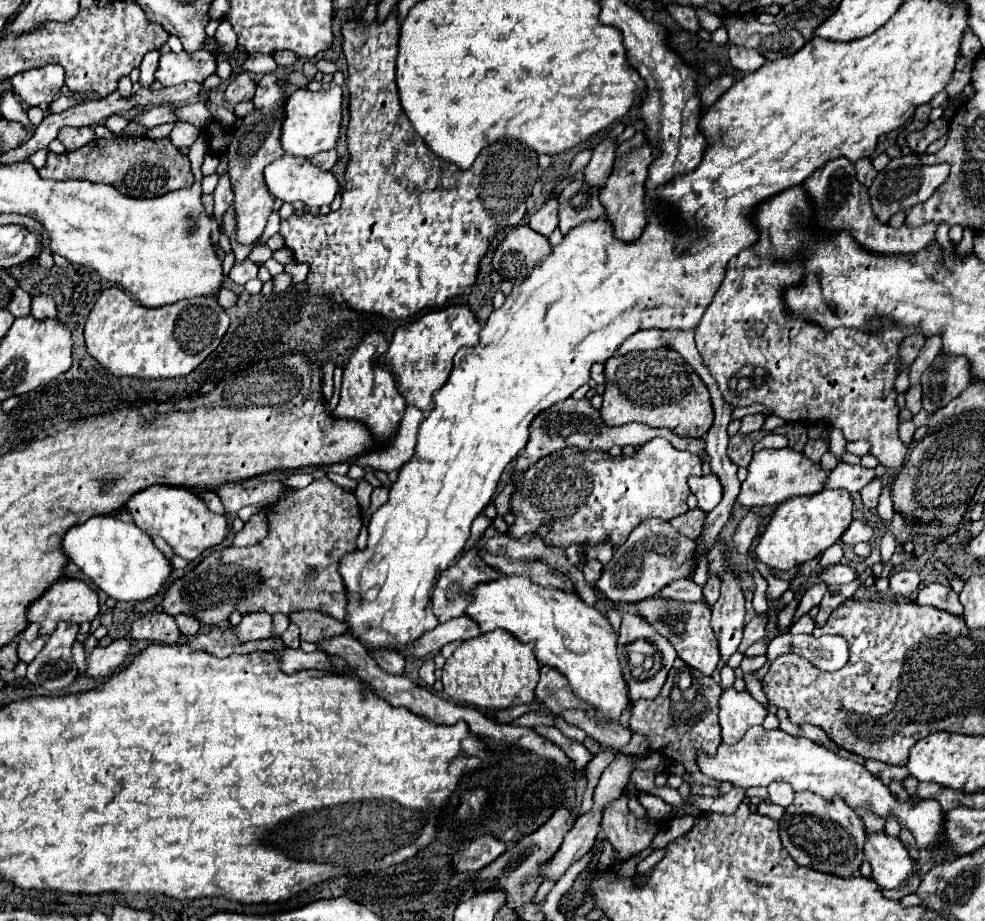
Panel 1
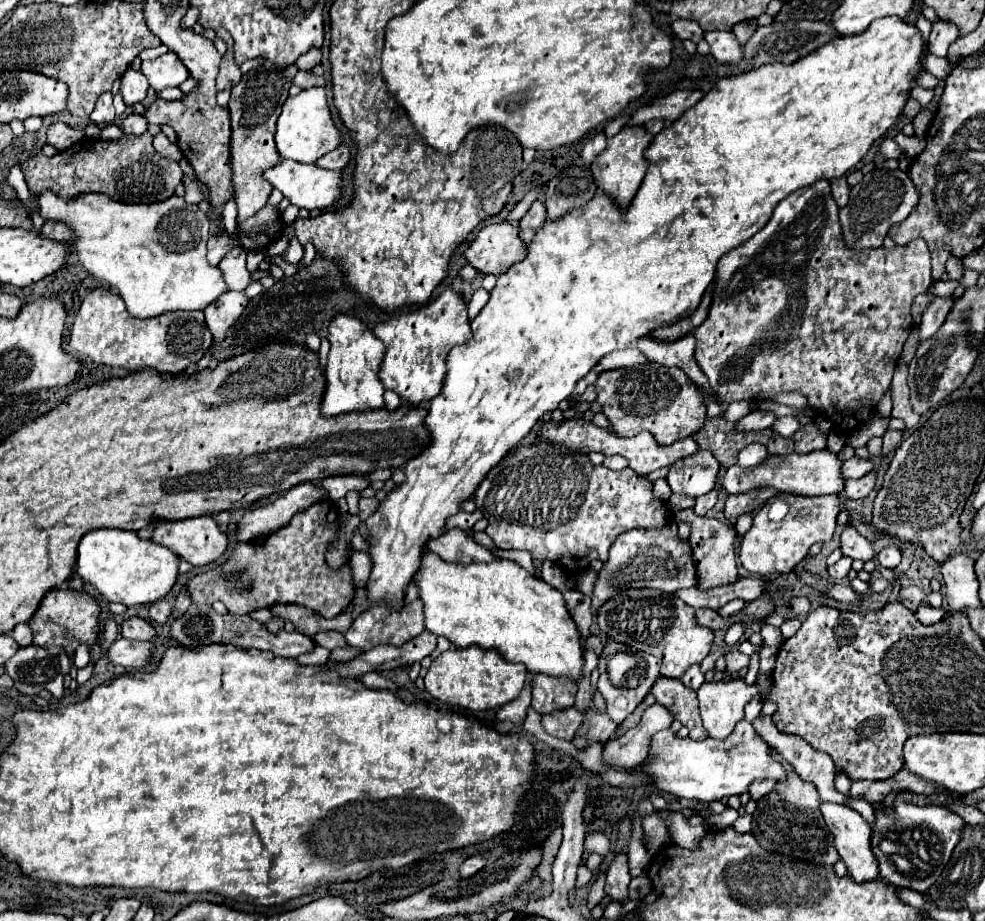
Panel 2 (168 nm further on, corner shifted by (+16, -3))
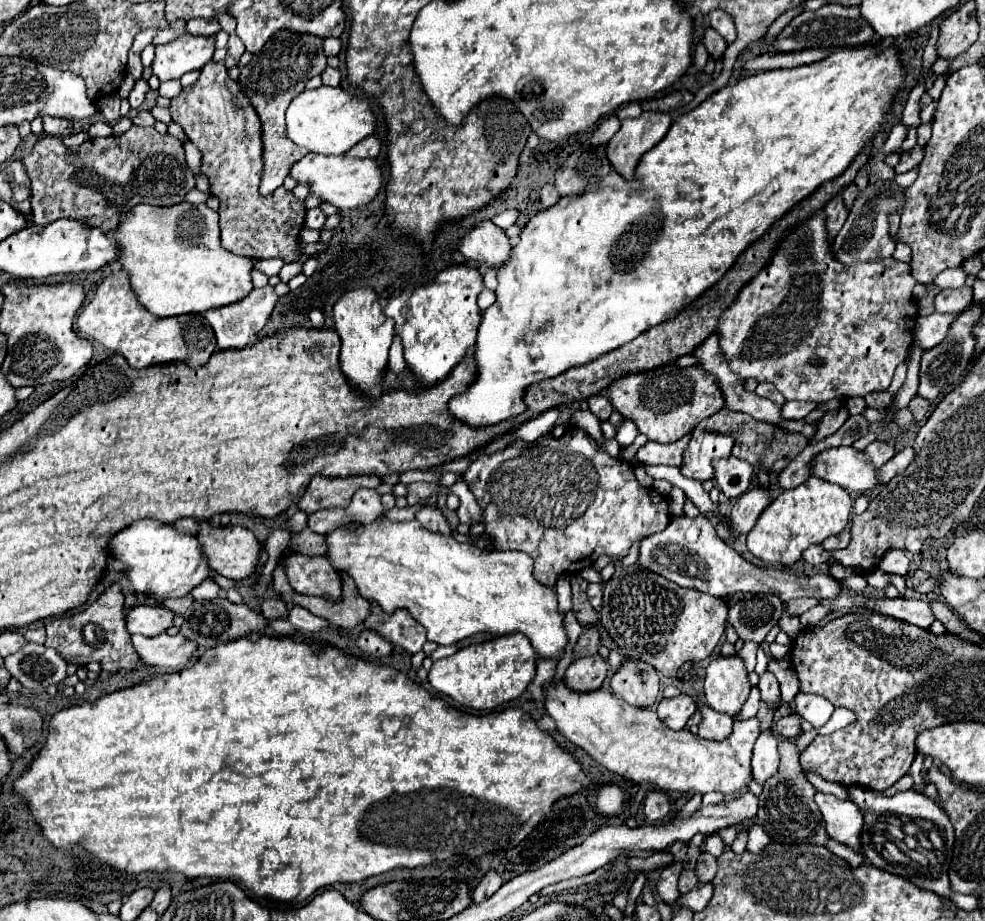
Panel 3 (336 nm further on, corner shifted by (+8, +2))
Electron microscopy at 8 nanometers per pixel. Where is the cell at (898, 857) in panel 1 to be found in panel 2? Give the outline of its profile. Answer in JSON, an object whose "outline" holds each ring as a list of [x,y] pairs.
{"outline":[[[826,801],[820,803],[820,813],[824,817],[826,827],[830,829],[832,837],[834,837],[834,847],[836,847],[840,859],[848,867],[848,875],[858,883],[878,879],[880,877],[878,875],[878,861],[876,861],[876,857],[874,857],[874,853],[870,849],[870,825],[866,823],[866,819],[860,813],[846,807],[846,805],[826,803]]]}

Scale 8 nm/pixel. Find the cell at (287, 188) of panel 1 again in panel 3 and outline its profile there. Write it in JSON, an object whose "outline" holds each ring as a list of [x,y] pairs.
{"outline":[[[306,154],[302,160],[292,164],[290,176],[298,184],[306,184],[310,188],[310,194],[322,198],[324,202],[330,202],[332,206],[346,210],[346,208],[358,208],[368,204],[382,186],[382,172],[376,160],[370,158],[348,158],[348,156],[322,156],[322,154]]]}

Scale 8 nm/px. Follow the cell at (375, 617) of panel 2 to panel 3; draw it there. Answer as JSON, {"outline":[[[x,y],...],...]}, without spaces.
{"outline":[[[400,608],[392,614],[370,612],[364,620],[366,630],[378,632],[382,638],[386,638],[390,644],[404,648],[406,652],[414,654],[422,650],[422,644],[426,642],[426,630],[420,622],[416,622],[408,610]]]}

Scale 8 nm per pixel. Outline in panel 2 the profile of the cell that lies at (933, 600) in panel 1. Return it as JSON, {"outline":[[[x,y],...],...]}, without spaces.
{"outline":[[[922,605],[918,611],[916,611],[916,619],[920,619],[920,623],[924,625],[932,625],[932,623],[938,623],[944,619],[944,609],[934,609],[934,607],[928,607],[928,605]]]}

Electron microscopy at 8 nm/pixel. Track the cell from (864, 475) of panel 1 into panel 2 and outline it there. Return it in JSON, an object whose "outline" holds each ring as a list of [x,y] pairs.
{"outline":[[[852,457],[848,461],[844,461],[844,479],[860,479],[864,477],[866,473],[870,473],[874,469],[874,463],[868,461],[868,459],[858,459],[858,457]]]}

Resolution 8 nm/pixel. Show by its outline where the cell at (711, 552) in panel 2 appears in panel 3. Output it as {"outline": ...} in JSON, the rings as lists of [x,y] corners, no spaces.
{"outline":[[[762,486],[752,488],[746,494],[742,494],[730,514],[732,536],[748,534],[768,504],[770,504],[770,496],[768,496],[768,490],[764,490]]]}

